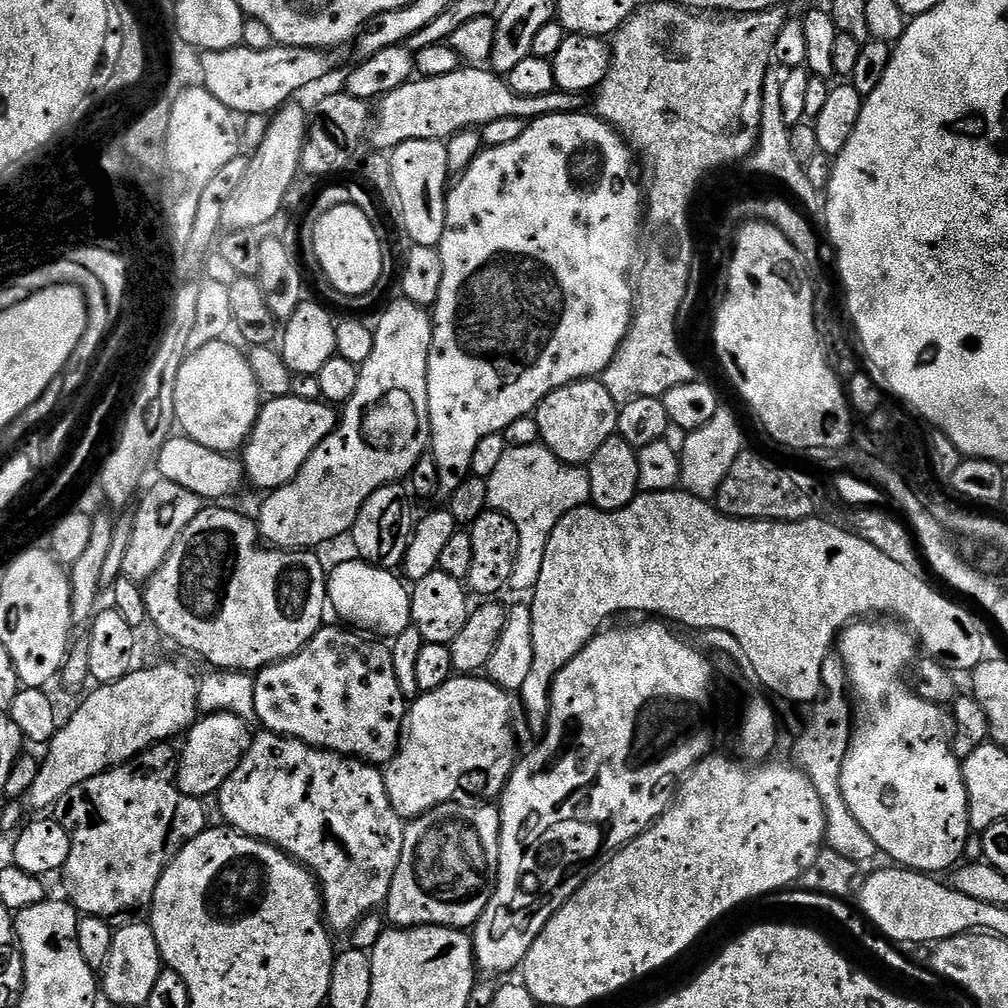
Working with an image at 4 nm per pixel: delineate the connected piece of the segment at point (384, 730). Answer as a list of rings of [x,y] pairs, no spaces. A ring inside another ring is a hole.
[[[325,626],[320,628],[310,638],[310,642],[296,656],[291,656],[285,660],[280,660],[268,668],[261,668],[255,673],[254,679],[254,706],[256,710],[255,719],[264,723],[263,727],[269,732],[277,732],[280,736],[288,736],[292,740],[300,740],[303,744],[308,744],[311,748],[318,748],[326,752],[336,752],[345,758],[359,758],[366,764],[373,766],[387,765],[388,761],[393,760],[396,751],[400,749],[402,733],[406,728],[406,697],[404,691],[398,686],[398,678],[394,674],[394,658],[392,657],[391,647],[387,643],[381,642],[376,638],[369,638],[359,631],[353,630],[348,626],[331,628]]]

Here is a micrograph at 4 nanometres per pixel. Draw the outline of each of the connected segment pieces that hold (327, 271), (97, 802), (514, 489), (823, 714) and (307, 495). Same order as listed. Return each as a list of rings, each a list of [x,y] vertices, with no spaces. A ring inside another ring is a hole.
[[[356,203],[334,206],[334,210],[326,210],[318,222],[311,225],[312,231],[312,252],[316,255],[316,260],[320,263],[320,268],[324,271],[324,280],[334,286],[342,294],[359,298],[367,292],[372,292],[376,288],[376,283],[384,276],[384,248],[380,245],[380,236],[376,233],[373,217],[366,215]]]
[[[168,742],[155,744],[154,747],[148,748],[145,752],[141,752],[139,756],[133,760],[126,761],[125,764],[118,764],[108,769],[108,771],[98,774],[94,778],[90,778],[86,782],[82,782],[78,786],[74,786],[74,790],[69,790],[67,794],[62,794],[62,798],[54,805],[54,819],[60,823],[63,828],[70,834],[70,858],[66,858],[62,869],[62,877],[64,876],[64,888],[67,899],[76,907],[80,916],[93,916],[94,918],[102,918],[109,922],[128,922],[133,918],[140,916],[149,911],[152,907],[152,899],[154,898],[154,890],[158,886],[158,882],[162,878],[162,874],[168,869],[168,863],[176,858],[179,852],[194,839],[198,834],[202,834],[208,825],[208,811],[203,799],[187,796],[180,792],[179,786],[176,785],[176,769],[178,767],[177,749],[172,749],[173,745]]]
[[[543,443],[508,448],[502,454],[502,462],[494,469],[494,474],[486,477],[488,481],[488,506],[493,512],[506,514],[510,522],[518,530],[518,558],[514,562],[511,591],[531,593],[538,582],[538,574],[542,574],[542,558],[546,558],[546,546],[552,537],[554,526],[568,512],[575,508],[583,508],[590,501],[590,478],[588,469],[575,464],[563,464]]]
[[[830,654],[826,662],[823,663],[822,682],[823,686],[821,688],[820,698],[813,703],[810,710],[812,714],[809,716],[806,726],[792,744],[793,763],[801,772],[810,778],[811,785],[814,786],[822,801],[824,817],[827,820],[827,830],[825,832],[827,849],[838,852],[840,856],[844,856],[844,858],[848,858],[848,860],[854,863],[863,864],[869,858],[876,858],[879,848],[874,840],[870,838],[869,834],[866,833],[866,830],[863,830],[862,826],[859,826],[858,820],[854,818],[854,814],[850,812],[845,798],[842,797],[840,766],[845,760],[845,754],[848,752],[849,742],[852,739],[852,733],[854,731],[854,710],[850,697],[848,674],[845,670],[843,660],[837,655]]]
[[[397,298],[381,314],[380,321],[374,324],[374,350],[370,354],[370,358],[366,358],[366,362],[359,365],[360,381],[358,382],[358,390],[354,390],[354,398],[350,398],[350,402],[343,405],[342,417],[339,419],[336,428],[316,447],[314,454],[310,454],[310,458],[306,458],[302,470],[298,470],[298,474],[290,483],[283,484],[280,488],[269,491],[265,495],[268,497],[265,498],[264,505],[260,508],[258,527],[261,537],[269,545],[281,550],[316,550],[319,549],[319,544],[328,546],[339,535],[351,533],[352,527],[356,524],[358,514],[362,510],[364,503],[370,498],[370,494],[374,494],[379,488],[385,488],[388,484],[395,484],[403,481],[405,478],[411,477],[414,466],[418,466],[420,459],[429,451],[432,439],[430,418],[428,417],[428,355],[432,349],[432,317],[433,313],[429,309],[418,306],[414,302],[403,298]]]

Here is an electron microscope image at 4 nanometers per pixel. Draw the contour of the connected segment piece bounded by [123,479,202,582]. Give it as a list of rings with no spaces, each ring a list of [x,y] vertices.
[[[161,479],[148,493],[139,497],[136,512],[134,511],[134,530],[130,534],[130,546],[126,549],[126,562],[123,575],[137,582],[146,582],[158,569],[163,568],[170,550],[178,542],[182,530],[190,526],[202,507],[202,500],[188,489],[174,482]]]

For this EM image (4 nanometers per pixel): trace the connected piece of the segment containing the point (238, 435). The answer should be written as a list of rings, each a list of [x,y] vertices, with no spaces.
[[[227,339],[210,342],[210,346],[185,357],[178,370],[174,410],[184,436],[210,450],[232,454],[248,443],[260,418],[262,397],[247,355],[228,343]]]

